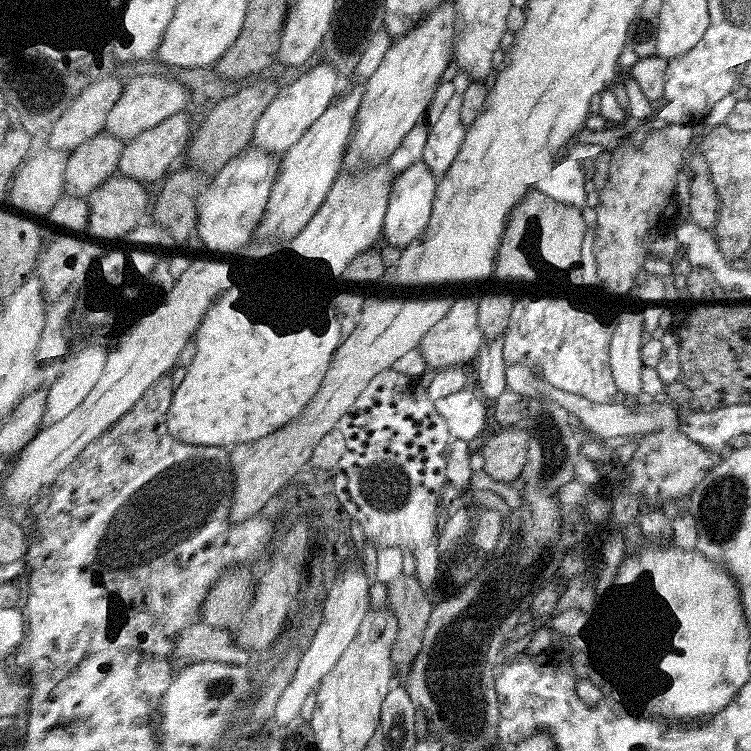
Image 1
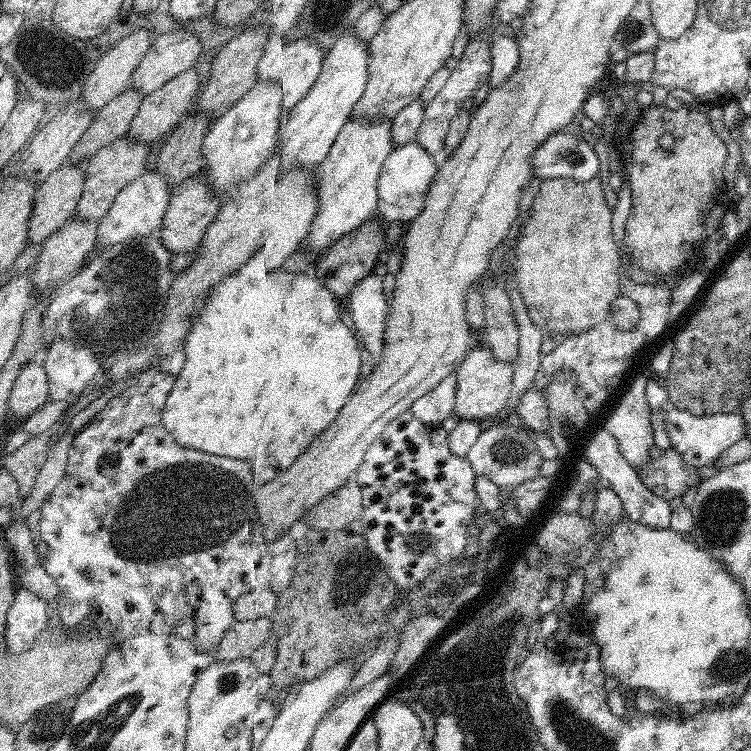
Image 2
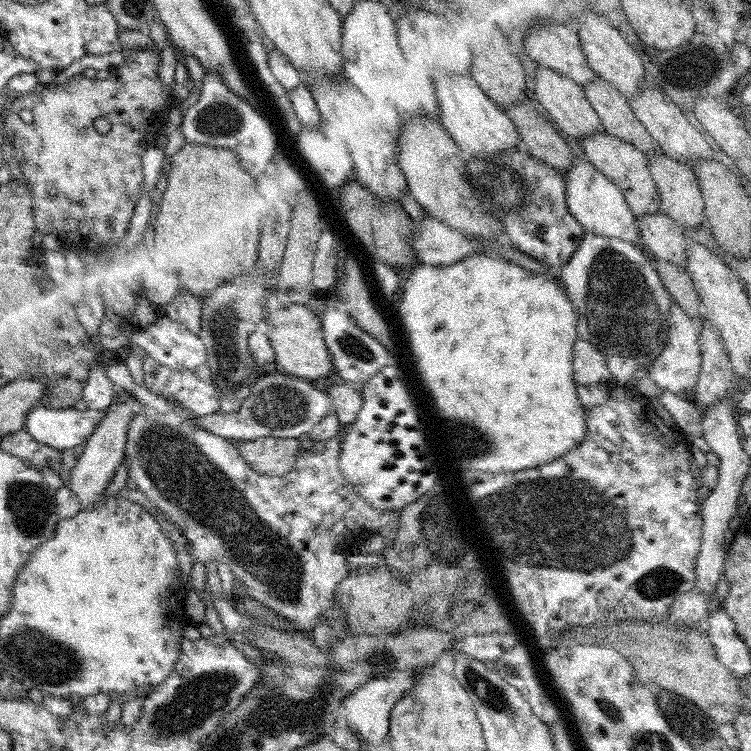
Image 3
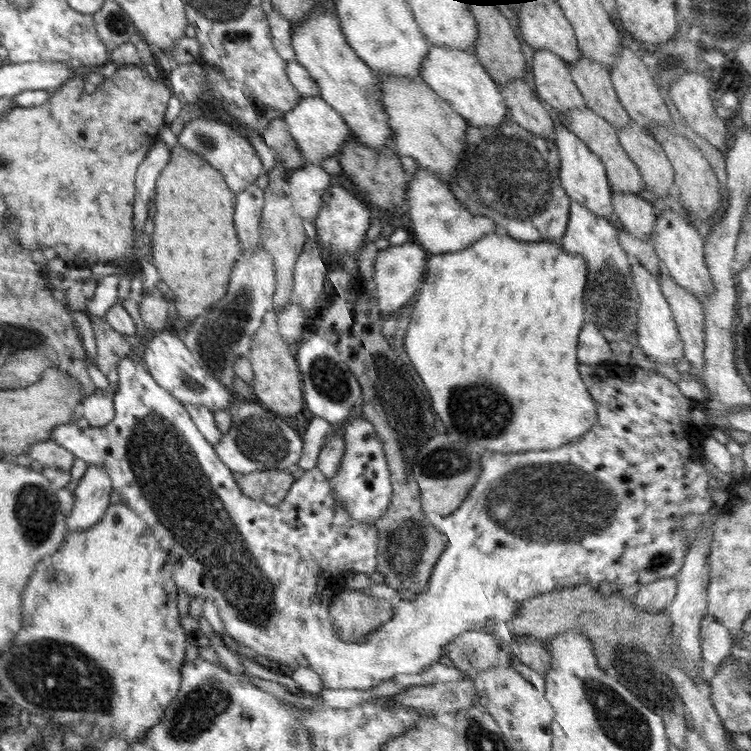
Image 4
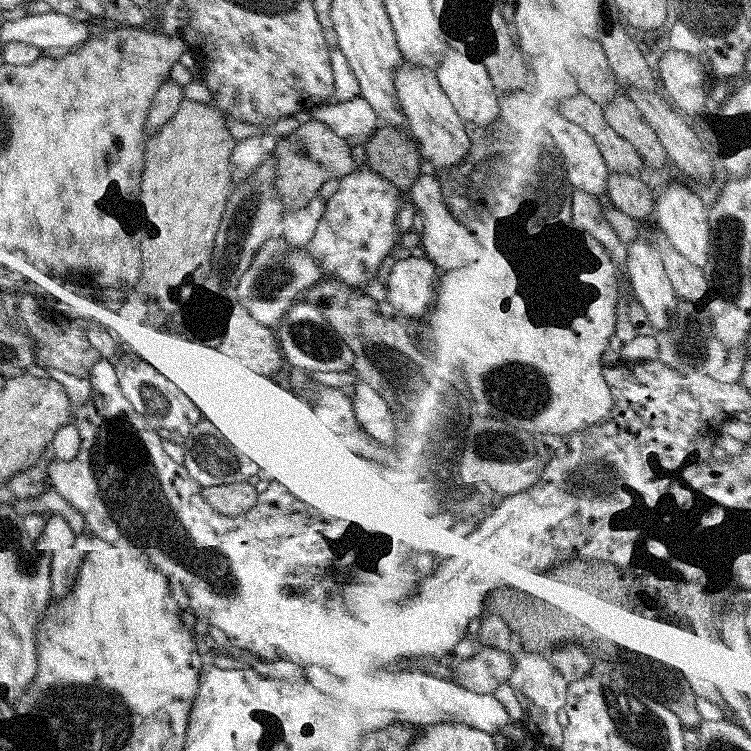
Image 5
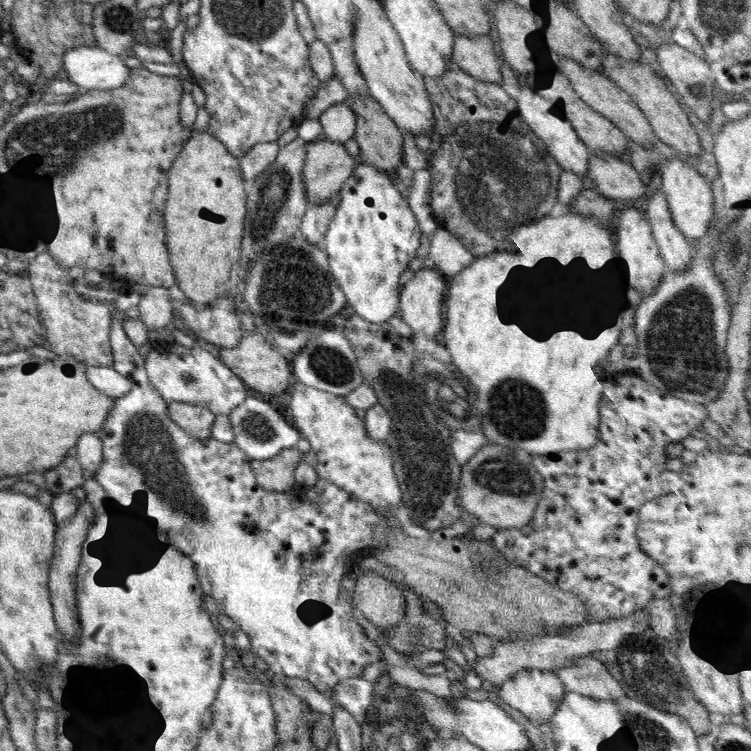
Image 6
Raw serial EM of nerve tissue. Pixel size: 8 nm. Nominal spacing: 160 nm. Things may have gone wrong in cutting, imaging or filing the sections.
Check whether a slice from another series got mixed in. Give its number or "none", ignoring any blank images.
none

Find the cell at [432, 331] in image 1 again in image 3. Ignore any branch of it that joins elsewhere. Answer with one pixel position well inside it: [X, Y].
[295, 332]

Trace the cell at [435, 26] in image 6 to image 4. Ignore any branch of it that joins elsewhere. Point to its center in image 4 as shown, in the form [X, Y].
[453, 73]

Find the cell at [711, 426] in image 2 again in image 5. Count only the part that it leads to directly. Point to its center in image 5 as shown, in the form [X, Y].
[256, 572]

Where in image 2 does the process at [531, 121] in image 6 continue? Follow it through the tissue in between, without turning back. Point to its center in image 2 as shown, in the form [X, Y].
[138, 210]

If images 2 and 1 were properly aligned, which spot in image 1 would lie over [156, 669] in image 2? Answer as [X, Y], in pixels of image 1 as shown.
[131, 675]

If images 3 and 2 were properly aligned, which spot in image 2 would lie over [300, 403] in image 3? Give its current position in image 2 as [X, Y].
[493, 445]

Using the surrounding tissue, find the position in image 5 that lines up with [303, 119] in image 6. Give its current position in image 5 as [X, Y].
[313, 101]

